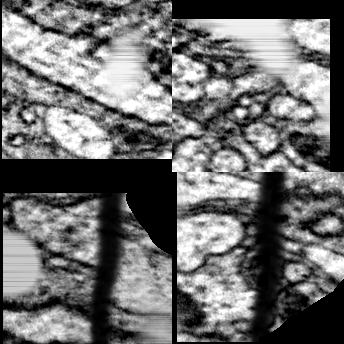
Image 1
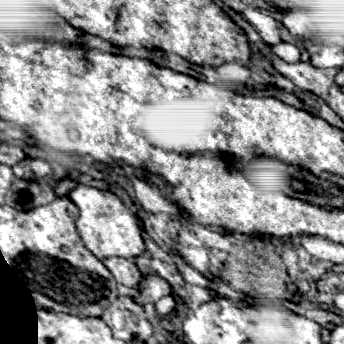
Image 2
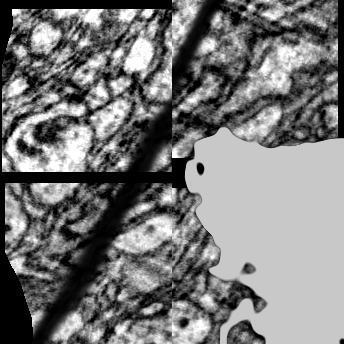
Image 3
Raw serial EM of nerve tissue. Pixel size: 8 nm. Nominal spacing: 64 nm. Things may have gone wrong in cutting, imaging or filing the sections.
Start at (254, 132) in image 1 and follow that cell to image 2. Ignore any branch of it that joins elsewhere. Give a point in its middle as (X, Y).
(128, 322)

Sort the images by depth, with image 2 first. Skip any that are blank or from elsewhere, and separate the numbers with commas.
2, 3, 1

